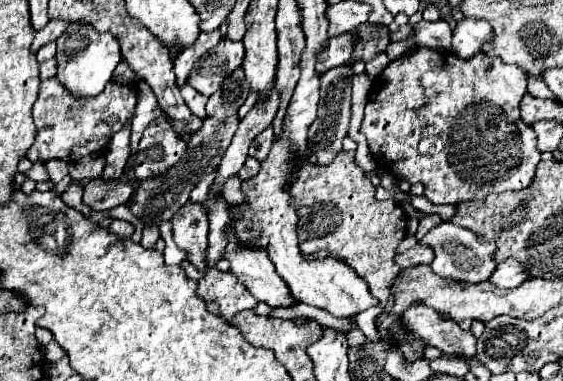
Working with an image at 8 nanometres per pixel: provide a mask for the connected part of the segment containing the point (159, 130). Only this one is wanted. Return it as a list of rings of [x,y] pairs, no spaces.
[[[160,119],[148,125],[140,139],[134,173],[140,181],[154,177],[164,169],[170,169],[170,165],[178,163],[184,151],[186,143],[182,137],[172,131],[168,119]]]

